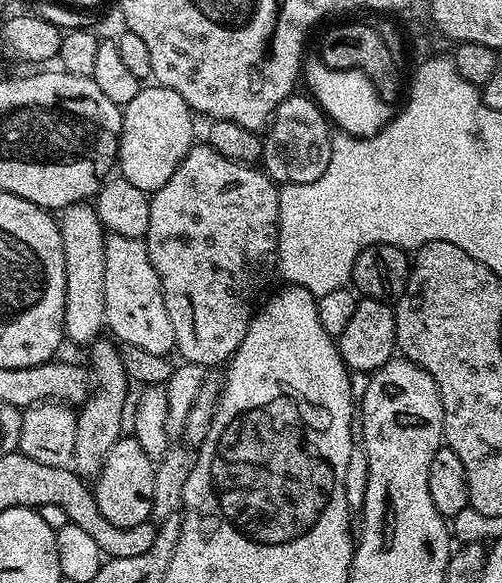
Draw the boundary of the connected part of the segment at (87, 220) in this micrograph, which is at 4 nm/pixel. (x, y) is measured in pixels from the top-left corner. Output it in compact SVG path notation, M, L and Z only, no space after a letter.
M76 204L62 211L58 219L61 244L65 252L65 320L66 341L86 347L104 333L105 316L105 231L94 205Z

